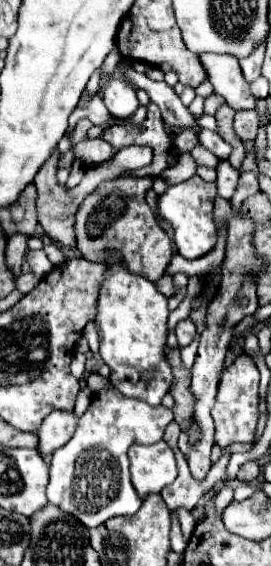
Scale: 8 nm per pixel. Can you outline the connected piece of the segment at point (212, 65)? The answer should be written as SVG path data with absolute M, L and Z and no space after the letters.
M202 52L198 54L208 80L214 86L214 92L226 98L226 104L234 110L254 108L254 96L250 94L250 86L242 76L238 58L232 54L214 54Z

